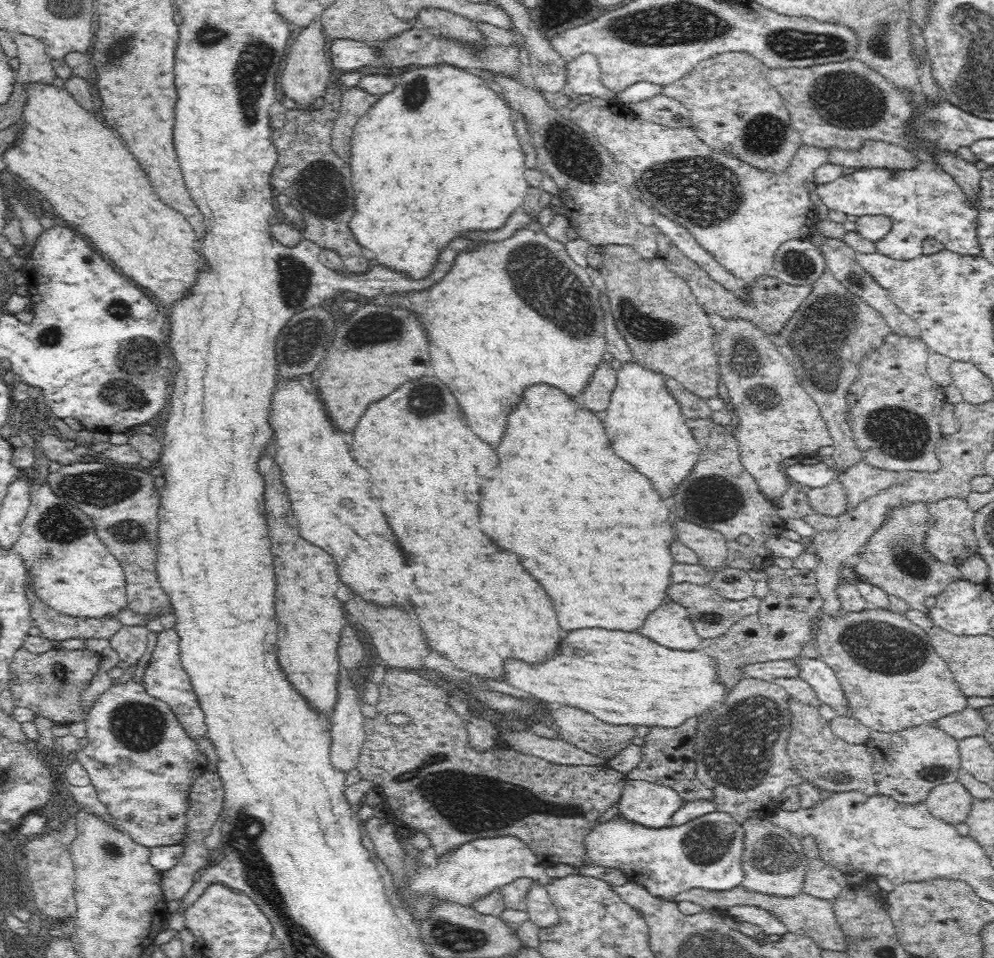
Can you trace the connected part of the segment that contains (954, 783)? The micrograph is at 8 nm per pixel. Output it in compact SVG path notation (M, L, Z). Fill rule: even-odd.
M954 779L932 785L924 801L936 818L958 825L965 822L975 800L968 789L958 779Z

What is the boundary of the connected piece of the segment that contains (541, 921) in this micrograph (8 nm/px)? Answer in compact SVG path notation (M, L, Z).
M543 885L531 886L526 895L524 906L529 914L529 920L540 928L554 926L559 920L552 901L548 898L548 891Z

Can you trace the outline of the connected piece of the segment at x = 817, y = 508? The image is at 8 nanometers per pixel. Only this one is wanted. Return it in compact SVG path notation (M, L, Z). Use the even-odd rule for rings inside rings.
M836 478L820 488L807 488L812 510L817 514L836 517L847 510L847 492Z

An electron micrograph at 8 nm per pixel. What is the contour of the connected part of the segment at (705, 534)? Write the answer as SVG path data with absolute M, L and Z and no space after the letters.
M676 520L674 532L678 541L696 552L700 565L712 566L715 570L726 566L727 538L720 532L686 520Z

